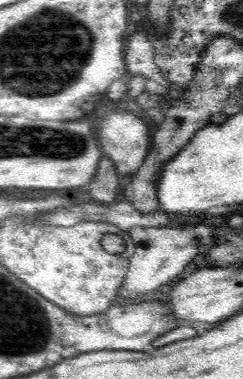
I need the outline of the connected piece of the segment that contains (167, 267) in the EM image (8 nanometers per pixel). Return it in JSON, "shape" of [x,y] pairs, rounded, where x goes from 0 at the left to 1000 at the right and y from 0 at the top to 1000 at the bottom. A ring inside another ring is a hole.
{"shape":[[[757,596],[753,602],[556,599],[531,612],[556,644],[556,662],[531,686],[531,704],[502,765],[527,770],[523,792],[560,792],[593,776],[638,770],[667,749],[691,749],[708,734],[782,697],[782,689],[823,670],[815,652],[819,596]]]}

